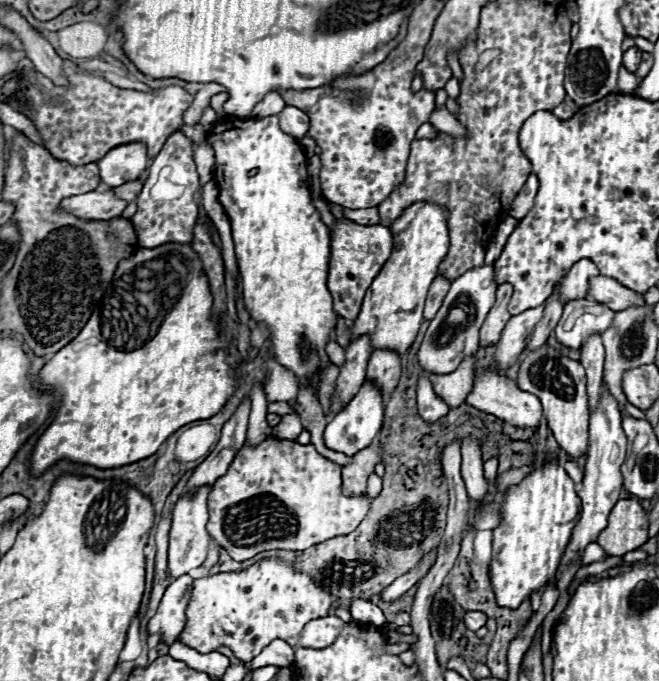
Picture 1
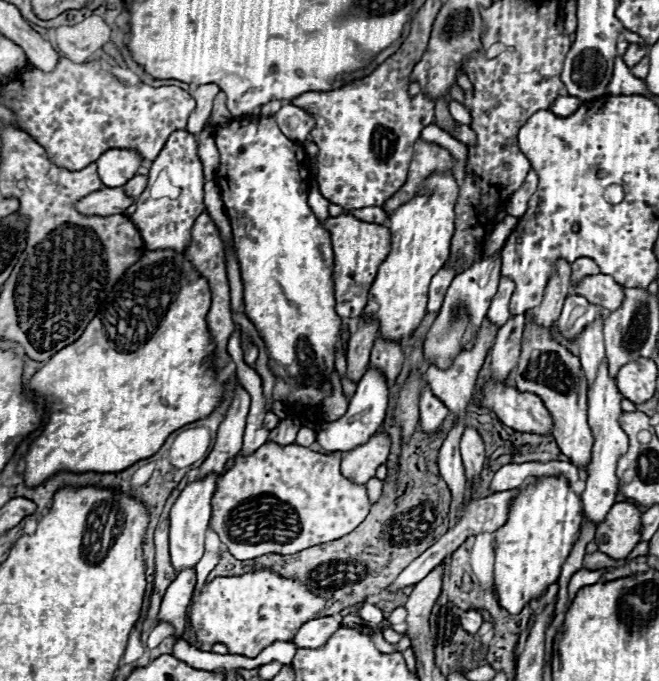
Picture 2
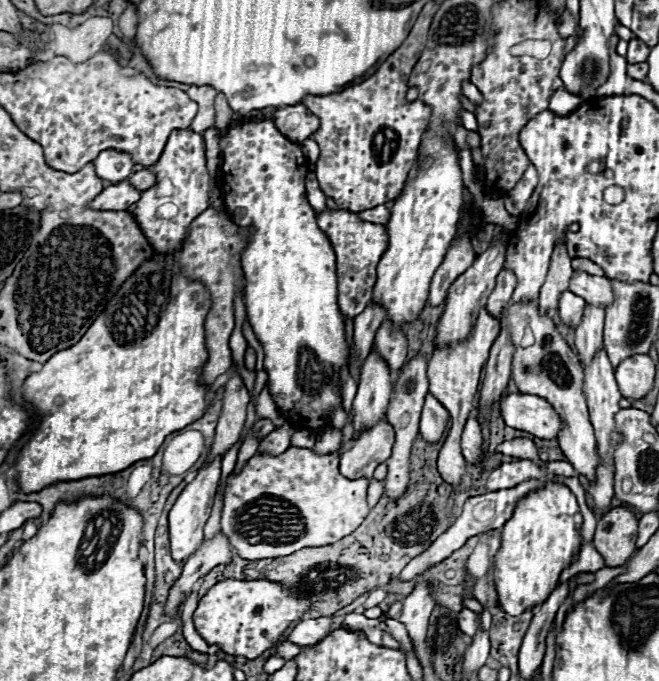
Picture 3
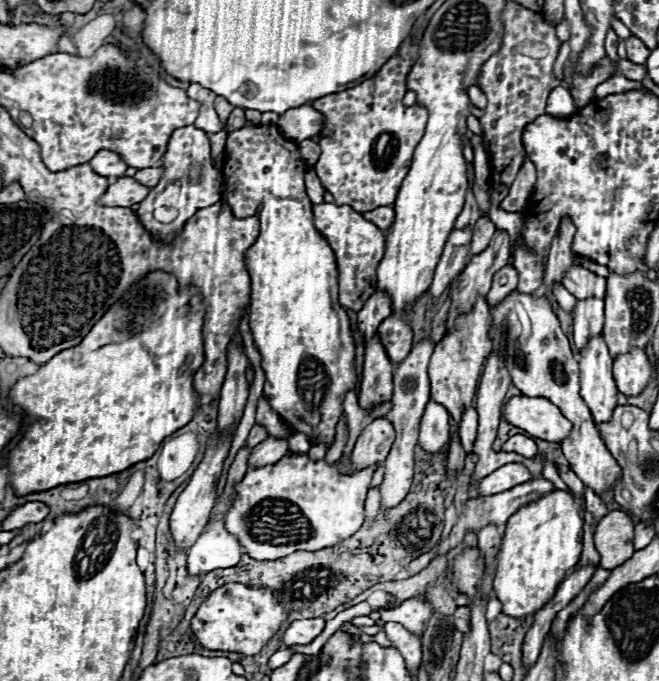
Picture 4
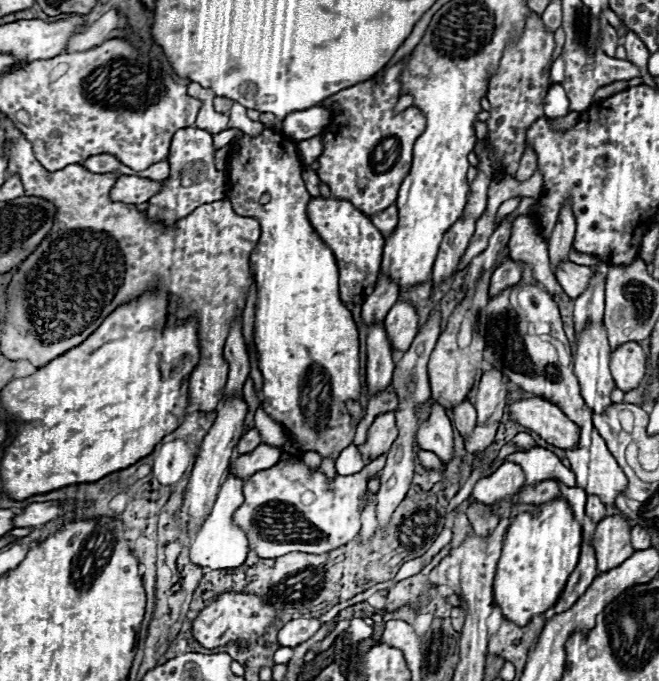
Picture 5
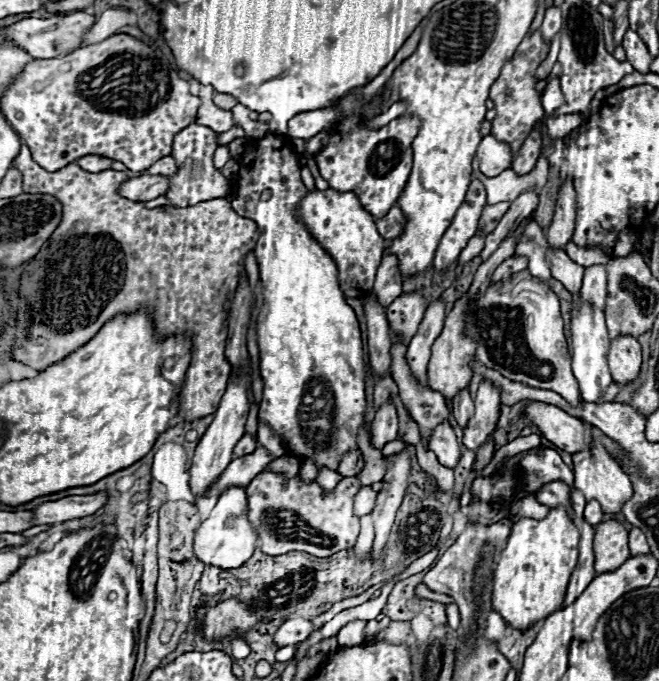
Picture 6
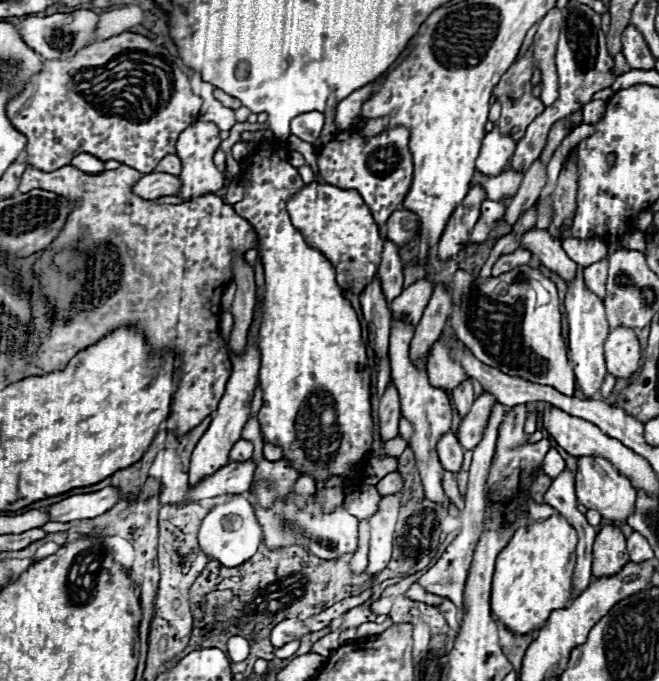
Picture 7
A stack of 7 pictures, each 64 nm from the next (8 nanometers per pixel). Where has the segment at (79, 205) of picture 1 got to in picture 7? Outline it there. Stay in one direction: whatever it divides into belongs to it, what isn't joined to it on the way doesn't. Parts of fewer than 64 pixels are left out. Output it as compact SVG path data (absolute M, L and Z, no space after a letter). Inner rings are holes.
M152 172L152 174L144 174L132 186L132 192L138 198L154 200L154 198L160 198L160 196L172 196L172 194L176 194L178 188L180 188L178 176L172 176L172 174L166 174L166 172Z

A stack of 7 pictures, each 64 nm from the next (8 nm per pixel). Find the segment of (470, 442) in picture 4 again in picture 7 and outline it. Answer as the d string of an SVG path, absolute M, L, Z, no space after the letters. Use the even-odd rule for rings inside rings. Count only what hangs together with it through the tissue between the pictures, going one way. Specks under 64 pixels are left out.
M468 378L466 382L462 382L454 392L452 392L452 402L460 414L460 418L464 418L474 402L474 392L472 392L472 380Z

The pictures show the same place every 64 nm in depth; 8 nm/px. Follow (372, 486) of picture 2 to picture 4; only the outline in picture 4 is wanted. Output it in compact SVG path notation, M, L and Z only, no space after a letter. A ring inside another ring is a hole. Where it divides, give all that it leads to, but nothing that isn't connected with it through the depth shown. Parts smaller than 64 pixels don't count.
M379 487L370 488L368 490L366 497L366 518L368 518L368 520L376 516L378 508L380 508L380 498Z

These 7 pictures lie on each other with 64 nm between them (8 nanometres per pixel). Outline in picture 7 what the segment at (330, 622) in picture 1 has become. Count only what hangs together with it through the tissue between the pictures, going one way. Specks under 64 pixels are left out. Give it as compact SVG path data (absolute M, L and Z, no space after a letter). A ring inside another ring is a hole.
M288 618L288 620L280 622L280 624L272 630L270 640L272 640L272 646L280 648L280 646L284 646L284 644L288 644L288 642L292 642L292 640L302 640L306 634L308 634L308 628L306 628L306 624L304 624L302 620L298 620L298 618Z

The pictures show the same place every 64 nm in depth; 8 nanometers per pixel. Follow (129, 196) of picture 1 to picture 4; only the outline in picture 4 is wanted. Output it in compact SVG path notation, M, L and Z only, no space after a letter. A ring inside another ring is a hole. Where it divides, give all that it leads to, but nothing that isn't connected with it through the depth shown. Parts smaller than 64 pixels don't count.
M156 166L156 168L142 168L142 170L138 170L138 172L134 174L134 178L136 178L140 184L152 188L152 186L156 186L156 182L160 180L160 174L162 174L162 170L160 170L158 166Z

